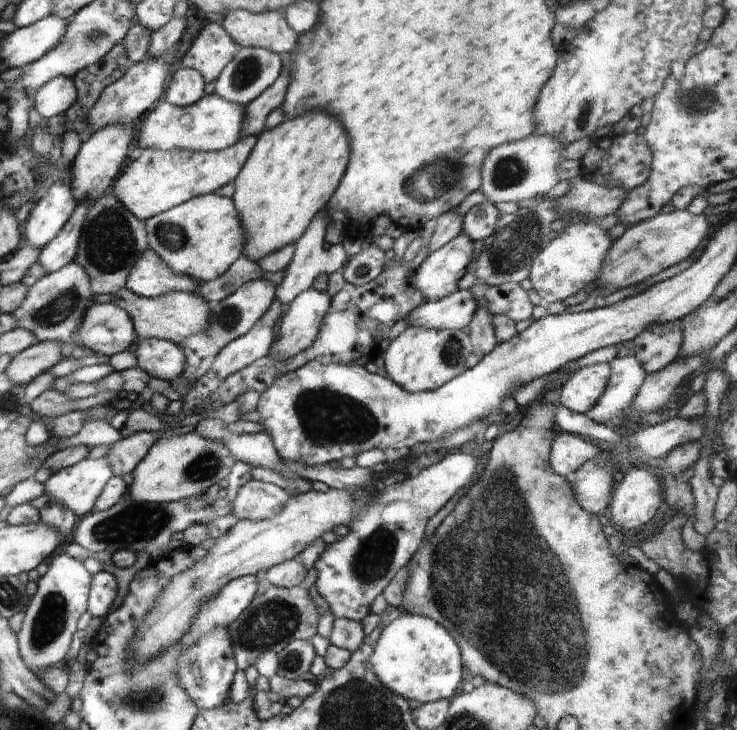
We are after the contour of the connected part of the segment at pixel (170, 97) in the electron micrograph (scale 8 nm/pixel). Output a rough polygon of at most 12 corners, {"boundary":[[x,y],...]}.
{"boundary":[[182,67],[166,90],[166,103],[188,107],[204,96],[200,72]]}

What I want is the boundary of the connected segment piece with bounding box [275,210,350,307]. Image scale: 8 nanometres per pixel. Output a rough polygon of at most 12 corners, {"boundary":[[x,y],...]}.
{"boundary":[[324,210],[295,243],[275,298],[289,306],[317,276],[342,269],[341,243],[323,248],[330,222]]}

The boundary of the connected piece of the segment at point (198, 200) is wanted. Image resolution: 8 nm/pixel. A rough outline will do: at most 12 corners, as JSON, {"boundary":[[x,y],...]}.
{"boundary":[[196,196],[145,221],[178,276],[215,280],[242,255],[232,198]]}

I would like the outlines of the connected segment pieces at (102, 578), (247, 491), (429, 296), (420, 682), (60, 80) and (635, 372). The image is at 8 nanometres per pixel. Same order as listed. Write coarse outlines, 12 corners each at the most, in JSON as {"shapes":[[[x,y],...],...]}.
{"shapes":[[[108,572],[92,578],[87,612],[93,618],[111,613],[118,582]],[[250,480],[233,517],[263,520],[282,512],[289,494]],[[464,232],[429,253],[414,275],[423,301],[459,291],[470,270]],[[432,618],[382,627],[370,664],[406,701],[459,692],[458,644]],[[58,76],[38,88],[36,110],[48,120],[66,113],[78,92]],[[623,352],[609,363],[610,377],[594,422],[618,422],[632,406],[647,373]]]}

